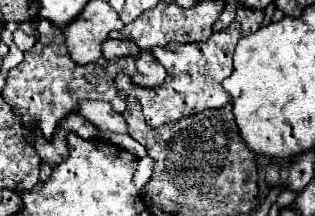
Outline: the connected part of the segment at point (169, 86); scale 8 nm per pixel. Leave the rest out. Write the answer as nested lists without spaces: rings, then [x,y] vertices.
[[[220,32],[212,34],[210,42],[202,44],[178,44],[174,42],[168,46],[168,50],[156,50],[154,56],[160,64],[166,68],[168,76],[164,86],[158,86],[156,90],[144,90],[130,84],[130,78],[126,74],[116,76],[116,88],[120,94],[132,94],[142,104],[144,120],[150,128],[164,126],[168,122],[176,122],[184,116],[194,116],[210,108],[222,108],[230,102],[228,94],[222,88],[222,80],[232,74],[232,54],[218,54],[218,44],[214,42],[232,42],[232,32]]]

